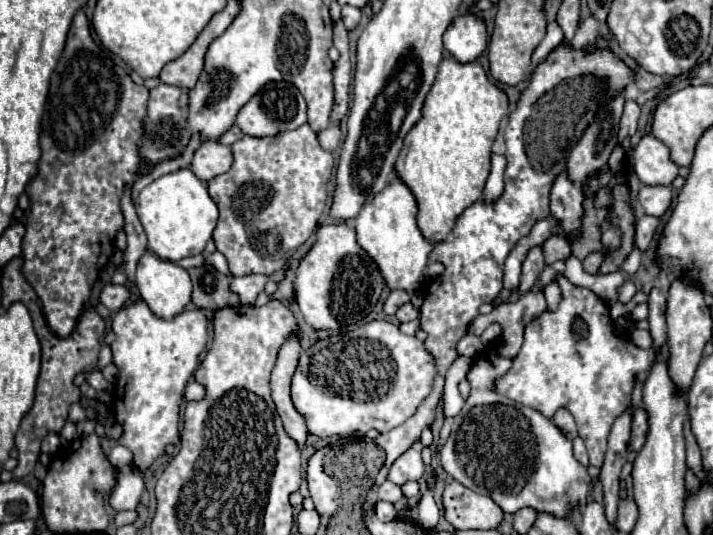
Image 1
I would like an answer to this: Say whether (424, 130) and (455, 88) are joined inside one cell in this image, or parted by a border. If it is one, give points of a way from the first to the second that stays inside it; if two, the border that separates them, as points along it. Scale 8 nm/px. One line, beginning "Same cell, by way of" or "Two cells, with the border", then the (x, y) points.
Same cell, by way of (437, 111)

